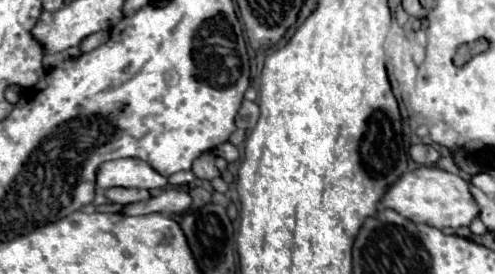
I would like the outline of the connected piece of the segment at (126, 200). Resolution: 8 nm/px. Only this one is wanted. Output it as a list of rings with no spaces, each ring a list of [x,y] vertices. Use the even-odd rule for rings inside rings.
[[[113,187],[105,191],[105,197],[111,199],[113,203],[119,205],[129,205],[129,203],[137,203],[137,201],[145,201],[151,197],[149,191],[145,189],[123,189],[123,187]]]

